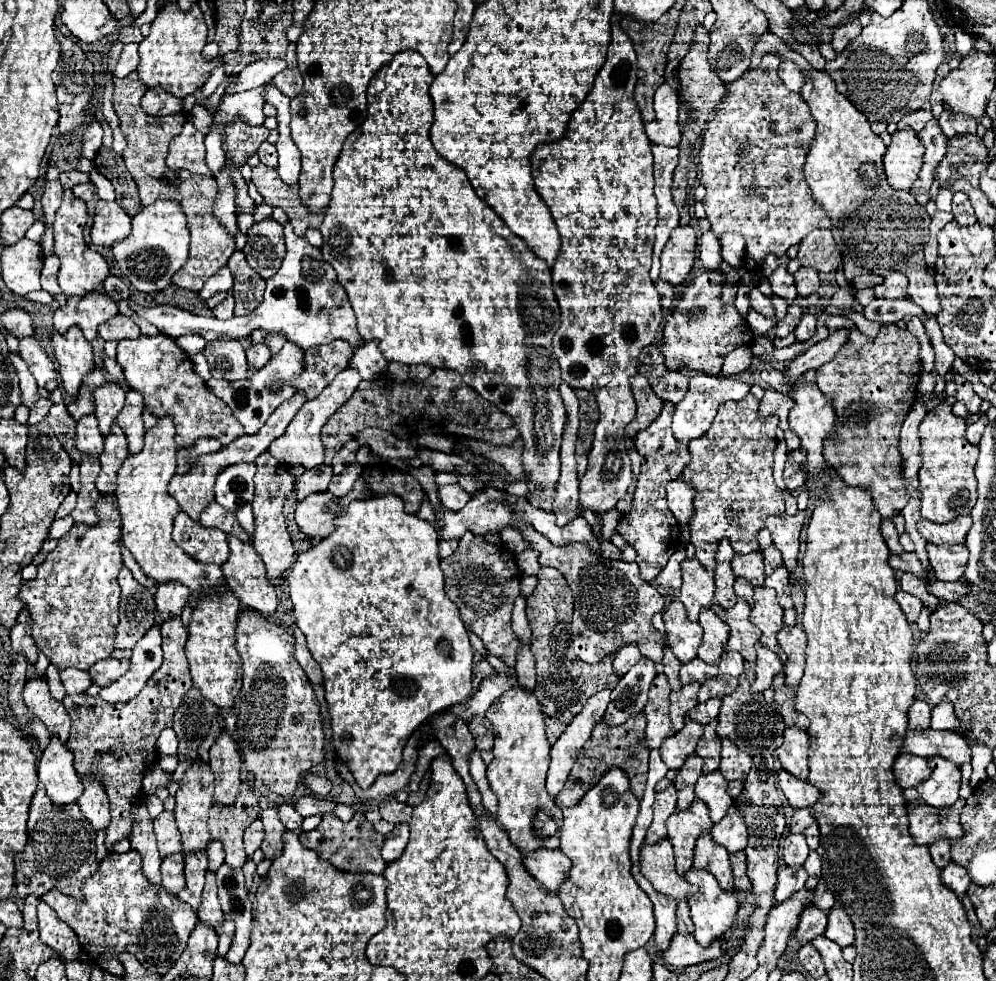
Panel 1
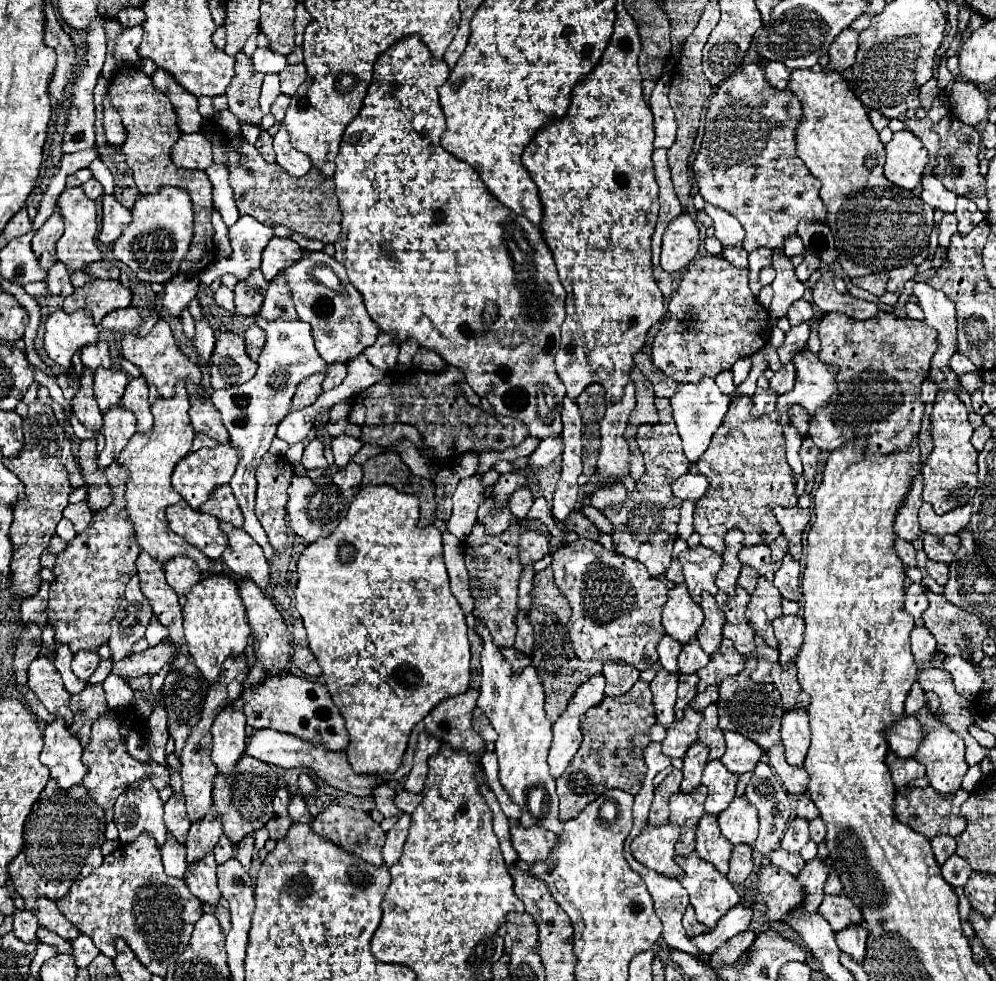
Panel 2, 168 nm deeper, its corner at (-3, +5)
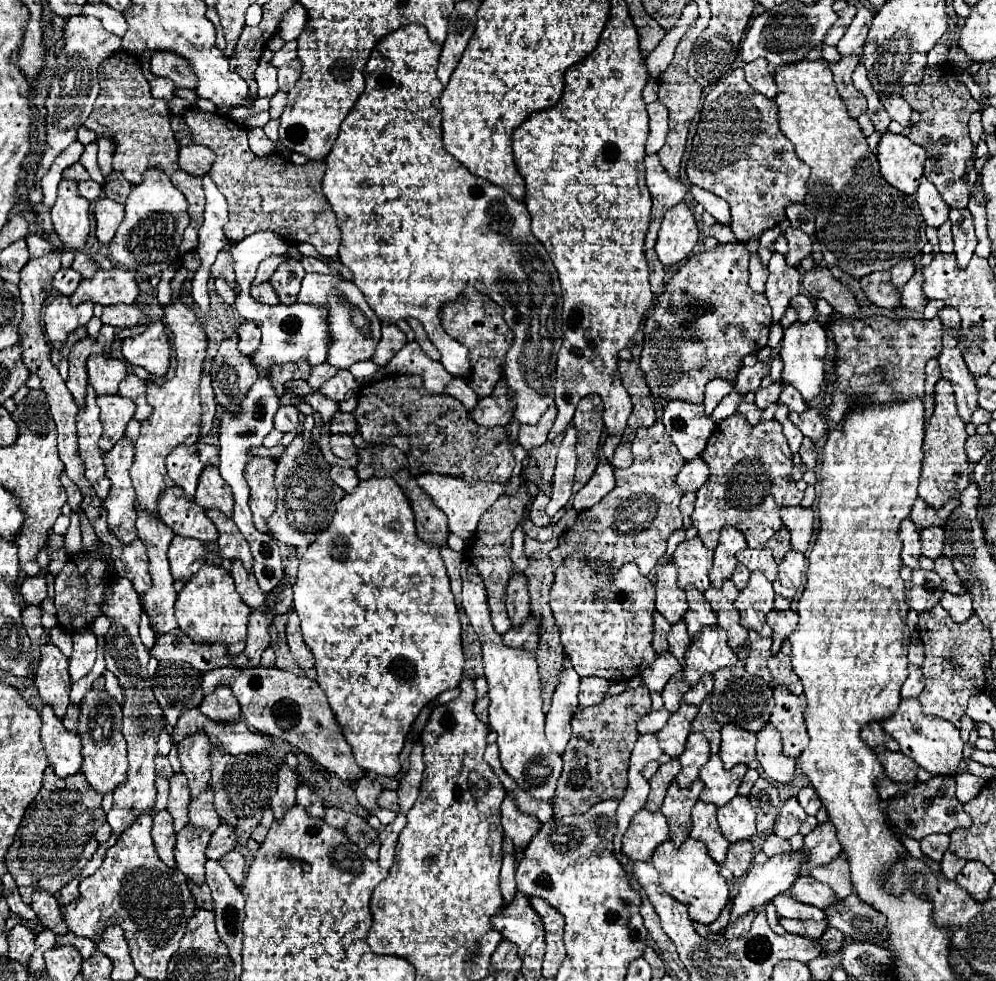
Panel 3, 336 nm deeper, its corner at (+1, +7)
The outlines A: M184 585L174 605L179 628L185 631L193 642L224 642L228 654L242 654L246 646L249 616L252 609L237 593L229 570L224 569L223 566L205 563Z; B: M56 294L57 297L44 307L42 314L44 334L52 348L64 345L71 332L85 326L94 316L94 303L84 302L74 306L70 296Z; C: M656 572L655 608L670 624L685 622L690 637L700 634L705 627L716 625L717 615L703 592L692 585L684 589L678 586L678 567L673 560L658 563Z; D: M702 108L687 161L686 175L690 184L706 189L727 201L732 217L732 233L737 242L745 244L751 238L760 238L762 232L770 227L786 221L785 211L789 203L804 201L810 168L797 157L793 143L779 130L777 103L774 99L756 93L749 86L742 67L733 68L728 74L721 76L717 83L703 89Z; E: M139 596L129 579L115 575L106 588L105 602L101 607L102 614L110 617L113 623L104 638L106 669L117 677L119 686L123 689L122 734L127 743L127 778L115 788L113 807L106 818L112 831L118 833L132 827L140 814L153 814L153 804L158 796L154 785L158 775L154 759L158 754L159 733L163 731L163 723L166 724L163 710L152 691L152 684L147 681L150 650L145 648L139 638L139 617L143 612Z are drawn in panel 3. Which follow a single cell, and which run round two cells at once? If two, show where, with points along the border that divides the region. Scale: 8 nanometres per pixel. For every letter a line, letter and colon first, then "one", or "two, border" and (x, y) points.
A: one
B: one
C: two, border (684, 589), (687, 608), (684, 612), (683, 620)
D: one
E: one

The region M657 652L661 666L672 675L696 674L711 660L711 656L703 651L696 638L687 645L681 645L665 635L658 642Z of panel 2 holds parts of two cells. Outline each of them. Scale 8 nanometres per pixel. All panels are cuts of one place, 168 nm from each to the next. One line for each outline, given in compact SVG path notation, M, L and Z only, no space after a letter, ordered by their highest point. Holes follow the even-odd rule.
M669 635L663 636L661 641L658 642L657 652L658 661L666 671L669 671L672 675L678 675L678 654L681 653L683 645L669 637Z
M692 639L687 645L683 645L681 653L678 654L679 674L696 674L710 660L711 656L703 651L697 639Z

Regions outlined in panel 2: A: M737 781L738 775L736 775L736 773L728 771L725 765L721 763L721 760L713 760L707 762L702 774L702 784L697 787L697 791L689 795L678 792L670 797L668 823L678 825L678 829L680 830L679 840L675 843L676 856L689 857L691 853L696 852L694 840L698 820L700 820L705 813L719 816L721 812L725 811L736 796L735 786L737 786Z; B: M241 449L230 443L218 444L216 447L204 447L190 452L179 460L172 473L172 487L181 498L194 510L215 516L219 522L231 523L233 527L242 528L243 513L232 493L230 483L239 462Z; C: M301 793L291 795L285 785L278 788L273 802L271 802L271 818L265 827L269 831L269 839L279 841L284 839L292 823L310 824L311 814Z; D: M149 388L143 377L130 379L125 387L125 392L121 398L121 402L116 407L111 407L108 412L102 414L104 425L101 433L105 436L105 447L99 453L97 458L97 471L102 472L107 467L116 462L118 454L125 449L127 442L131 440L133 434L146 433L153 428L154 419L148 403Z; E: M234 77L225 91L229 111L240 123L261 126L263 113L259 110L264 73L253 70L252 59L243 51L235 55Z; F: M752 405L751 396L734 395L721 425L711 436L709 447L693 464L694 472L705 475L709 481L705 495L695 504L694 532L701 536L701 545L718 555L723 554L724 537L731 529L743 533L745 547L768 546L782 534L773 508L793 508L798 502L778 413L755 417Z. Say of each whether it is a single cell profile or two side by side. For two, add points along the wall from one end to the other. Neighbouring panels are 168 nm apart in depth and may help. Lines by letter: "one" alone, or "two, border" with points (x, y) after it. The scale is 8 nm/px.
A: two, border (701, 784), (707, 790), (703, 803), (705, 812)
B: two, border (227, 485), (219, 486), (198, 509)
C: two, border (292, 795), (287, 805), (287, 813), (294, 821)
D: two, border (119, 404), (134, 414), (136, 431)
E: one
F: one

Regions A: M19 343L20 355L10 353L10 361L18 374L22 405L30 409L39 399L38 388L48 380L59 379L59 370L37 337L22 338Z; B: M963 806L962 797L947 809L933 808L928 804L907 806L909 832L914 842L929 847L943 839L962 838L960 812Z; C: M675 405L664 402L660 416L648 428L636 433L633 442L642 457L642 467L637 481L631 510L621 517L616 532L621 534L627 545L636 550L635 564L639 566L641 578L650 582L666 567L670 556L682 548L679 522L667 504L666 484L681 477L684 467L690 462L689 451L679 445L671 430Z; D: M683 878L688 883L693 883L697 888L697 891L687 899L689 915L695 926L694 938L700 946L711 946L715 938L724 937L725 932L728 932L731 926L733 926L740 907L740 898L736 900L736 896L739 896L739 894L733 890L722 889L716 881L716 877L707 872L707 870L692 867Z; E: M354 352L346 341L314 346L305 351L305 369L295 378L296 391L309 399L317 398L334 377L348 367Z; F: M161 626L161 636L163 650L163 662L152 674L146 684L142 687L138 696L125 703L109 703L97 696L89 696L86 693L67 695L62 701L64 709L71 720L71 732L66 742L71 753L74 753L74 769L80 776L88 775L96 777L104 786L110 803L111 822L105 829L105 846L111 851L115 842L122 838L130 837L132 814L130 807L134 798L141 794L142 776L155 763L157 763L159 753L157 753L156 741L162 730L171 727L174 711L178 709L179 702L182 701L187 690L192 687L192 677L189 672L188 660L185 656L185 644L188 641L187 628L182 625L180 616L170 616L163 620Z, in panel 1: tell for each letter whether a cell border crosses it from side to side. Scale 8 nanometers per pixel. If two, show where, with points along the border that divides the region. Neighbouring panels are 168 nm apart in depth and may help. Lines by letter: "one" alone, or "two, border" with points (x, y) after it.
A: two, border (20, 354), (21, 359), (38, 387)
B: one
C: one
D: one
E: one
F: one

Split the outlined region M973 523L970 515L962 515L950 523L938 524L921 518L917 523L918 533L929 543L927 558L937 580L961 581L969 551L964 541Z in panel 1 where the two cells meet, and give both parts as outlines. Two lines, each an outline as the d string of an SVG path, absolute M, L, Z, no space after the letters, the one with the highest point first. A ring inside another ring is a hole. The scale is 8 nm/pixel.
M962 515L950 523L938 524L921 518L917 523L918 533L928 543L936 545L964 544L966 533L973 523L970 515Z
M965 544L926 545L927 558L937 580L945 582L961 581L969 551Z

